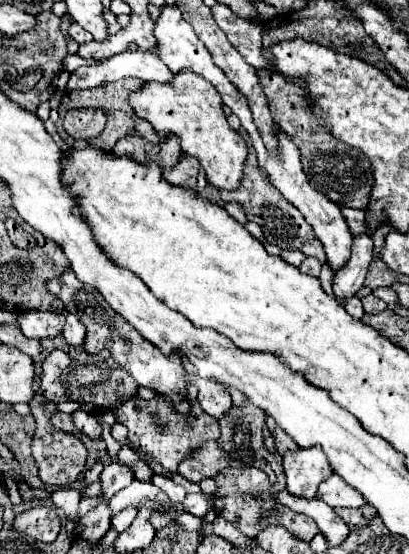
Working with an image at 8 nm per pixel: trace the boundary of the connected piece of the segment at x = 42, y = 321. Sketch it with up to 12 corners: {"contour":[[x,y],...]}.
{"contour":[[53,311],[21,313],[25,337],[49,339],[61,333],[65,315]]}

